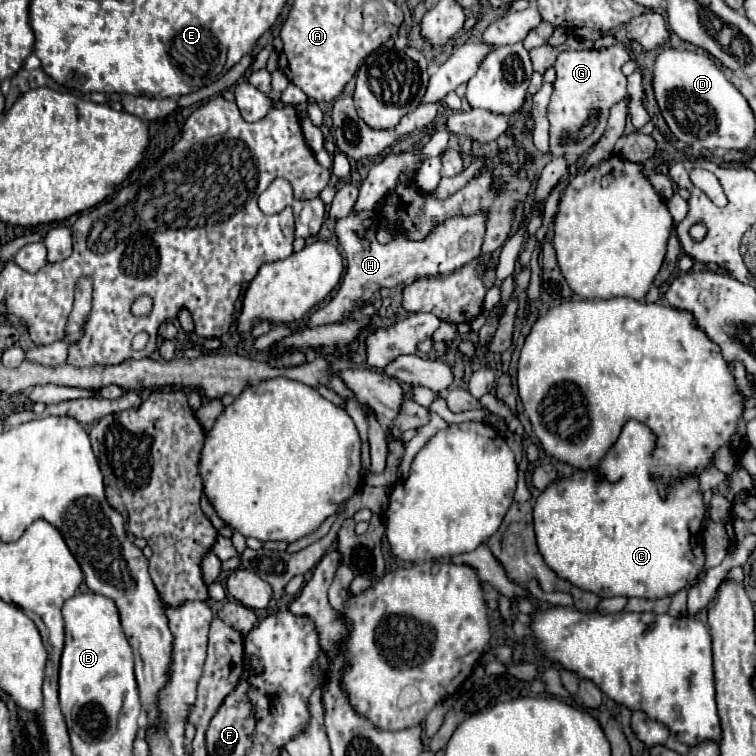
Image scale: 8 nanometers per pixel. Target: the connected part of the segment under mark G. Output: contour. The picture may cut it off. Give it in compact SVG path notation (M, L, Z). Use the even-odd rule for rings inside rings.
M612 45L608 49L596 51L568 51L560 53L554 65L556 83L554 93L548 105L548 121L550 121L550 147L554 155L568 155L568 163L574 163L578 153L588 151L604 133L608 111L620 99L626 97L626 75L622 73L622 65L630 59L628 51L620 45ZM598 111L600 119L596 121L594 131L588 135L588 141L576 141L580 129L588 123L588 119ZM564 135L570 135L568 143L562 143Z

